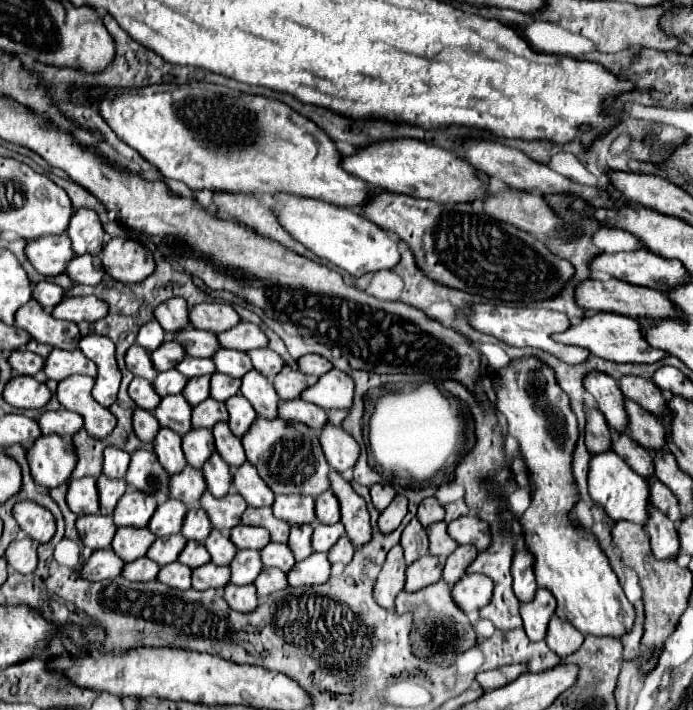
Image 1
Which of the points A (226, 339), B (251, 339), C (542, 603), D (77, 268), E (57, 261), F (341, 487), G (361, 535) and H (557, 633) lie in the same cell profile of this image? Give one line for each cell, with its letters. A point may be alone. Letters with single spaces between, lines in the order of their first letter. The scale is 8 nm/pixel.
A B
C
D
E
F G
H

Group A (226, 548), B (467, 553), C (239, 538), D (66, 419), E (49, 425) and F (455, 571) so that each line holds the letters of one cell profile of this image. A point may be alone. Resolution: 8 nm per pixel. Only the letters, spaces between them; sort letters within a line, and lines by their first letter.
A
B F
C
D E

